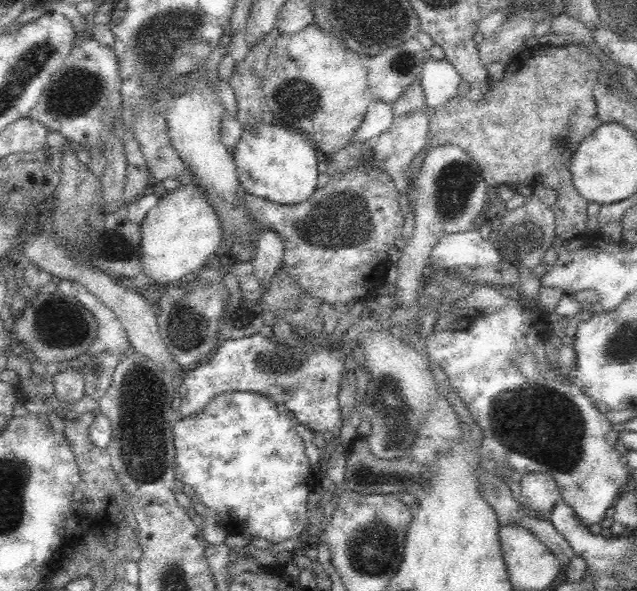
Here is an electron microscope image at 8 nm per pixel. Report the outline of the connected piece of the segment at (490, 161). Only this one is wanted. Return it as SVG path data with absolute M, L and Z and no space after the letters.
M537 44L527 46L517 52L517 56L511 58L507 64L505 74L501 74L493 86L493 90L485 92L483 100L469 100L467 96L455 96L447 106L431 110L425 108L425 114L429 118L429 136L425 150L431 152L433 148L453 144L467 152L481 168L481 176L485 178L487 186L493 190L501 184L507 184L513 192L519 184L531 186L531 188L551 188L557 192L557 204L553 206L555 222L557 222L557 238L571 240L575 236L581 236L583 230L589 228L589 202L579 196L579 192L573 186L571 176L571 156L577 152L579 144L599 126L603 126L603 120L599 120L595 110L595 80L599 80L597 74L603 72L601 60L593 56L583 44L567 44L561 48L549 46L549 44Z

